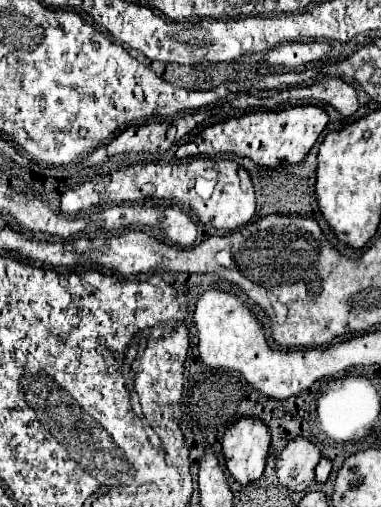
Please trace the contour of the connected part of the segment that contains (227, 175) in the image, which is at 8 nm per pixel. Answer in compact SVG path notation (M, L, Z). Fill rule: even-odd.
M198 158L188 164L146 164L128 166L116 170L100 180L88 180L78 188L68 190L60 200L60 210L64 214L76 214L96 206L100 200L124 204L124 202L144 202L146 198L186 202L190 210L196 212L200 224L218 230L236 230L248 224L254 216L256 198L254 186L248 172L232 160L210 160Z

